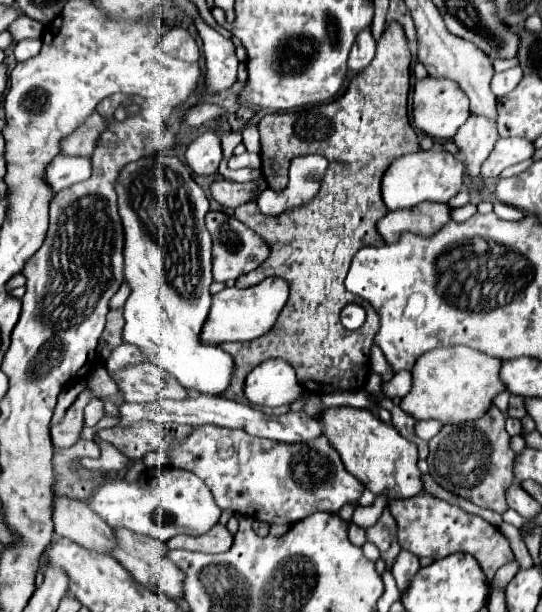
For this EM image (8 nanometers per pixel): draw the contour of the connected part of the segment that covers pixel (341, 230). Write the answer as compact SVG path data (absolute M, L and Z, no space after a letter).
M390 24L378 42L374 60L362 74L356 74L350 80L350 86L344 96L340 96L338 100L326 106L306 106L306 110L298 110L290 114L266 114L260 120L258 130L260 130L260 142L262 142L262 152L260 152L262 176L272 190L284 188L284 182L288 178L290 160L296 158L298 154L320 154L330 162L330 166L324 176L318 198L314 198L314 202L310 202L310 206L304 206L302 210L282 214L278 222L272 222L272 218L264 218L256 206L240 206L238 210L234 210L234 218L238 218L244 224L250 222L246 226L254 230L270 248L270 256L256 270L248 272L246 276L240 276L236 280L236 286L248 288L272 274L278 274L280 278L284 278L290 284L290 298L282 314L278 316L278 322L274 324L274 328L268 334L252 342L222 344L222 348L228 354L232 354L236 362L234 384L230 384L226 394L222 394L224 398L244 402L246 400L244 398L246 376L252 372L252 368L256 368L258 364L270 358L286 360L296 370L298 382L312 394L328 394L338 388L342 390L364 388L366 378L368 378L370 348L372 348L374 334L378 330L378 318L370 314L374 318L372 324L364 324L358 330L346 330L340 324L340 310L348 302L352 302L352 294L344 288L344 278L350 270L352 258L356 256L360 248L386 244L376 230L376 222L388 212L380 196L380 180L382 180L384 170L390 166L394 158L416 152L420 148L418 134L414 132L408 120L408 88L410 88L408 76L410 76L410 50L406 44L404 30L398 24Z

